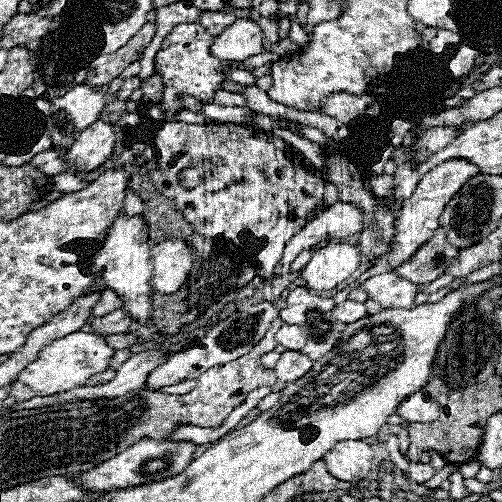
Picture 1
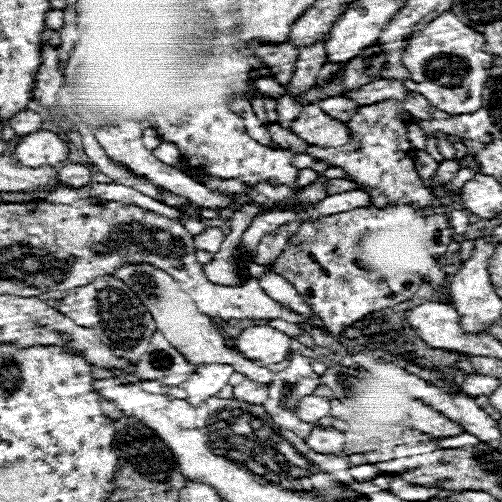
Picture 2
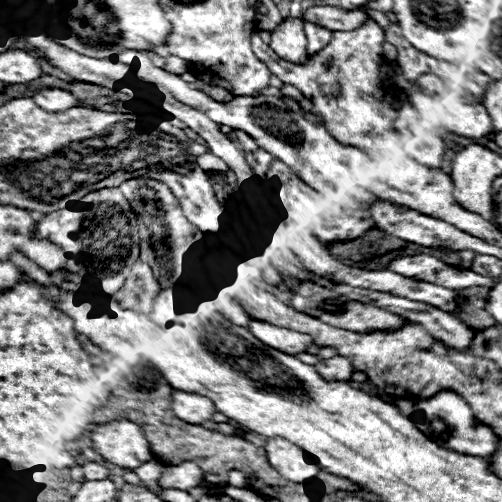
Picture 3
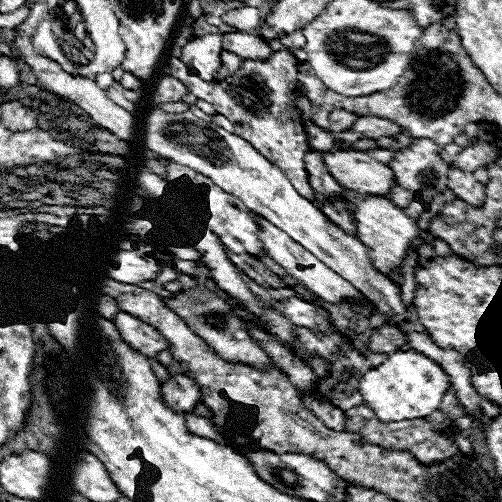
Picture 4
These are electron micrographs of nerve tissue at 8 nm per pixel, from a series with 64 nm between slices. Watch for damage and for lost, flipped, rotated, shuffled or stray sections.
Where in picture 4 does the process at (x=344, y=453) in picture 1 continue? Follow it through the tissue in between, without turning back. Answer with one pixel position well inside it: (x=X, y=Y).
(x=88, y=477)

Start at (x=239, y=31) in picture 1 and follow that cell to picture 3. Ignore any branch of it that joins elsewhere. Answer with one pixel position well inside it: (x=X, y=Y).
(x=289, y=41)

